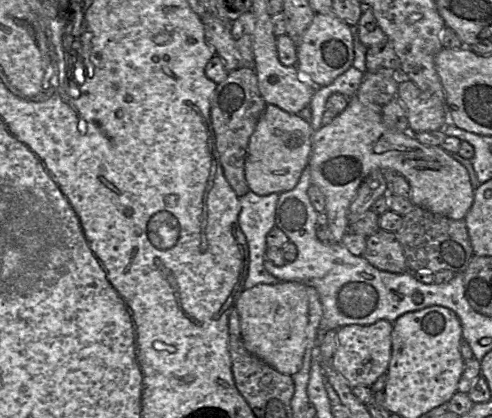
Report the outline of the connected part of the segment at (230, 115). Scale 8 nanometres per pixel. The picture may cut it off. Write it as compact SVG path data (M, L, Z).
M238 67L216 85L210 107L210 119L215 136L215 148L224 176L238 197L250 190L245 179L248 143L267 103L258 88L256 73L251 67Z

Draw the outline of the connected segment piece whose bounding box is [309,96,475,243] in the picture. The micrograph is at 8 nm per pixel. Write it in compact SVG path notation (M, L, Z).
M356 96L348 100L347 107L329 124L313 132L309 168L312 184L317 185L325 196L327 227L331 232L332 243L341 243L343 236L348 232L347 216L350 204L362 181L374 170L392 169L402 175L410 185L410 201L414 206L453 220L465 218L473 204L475 191L466 168L441 146L425 146L406 135L411 132L414 131L409 127L404 132L392 131L383 122L382 114L365 107Z

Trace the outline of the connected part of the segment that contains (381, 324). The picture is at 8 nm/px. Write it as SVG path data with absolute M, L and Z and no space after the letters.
M379 320L371 325L351 324L337 330L337 346L331 365L347 379L351 387L371 387L382 374L387 373L392 352L392 329L393 323Z

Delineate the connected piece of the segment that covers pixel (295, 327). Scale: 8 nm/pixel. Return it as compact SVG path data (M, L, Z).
M281 281L278 284L258 284L243 289L234 309L240 317L241 338L249 353L261 359L278 372L294 375L302 368L307 347L308 295L305 284Z

